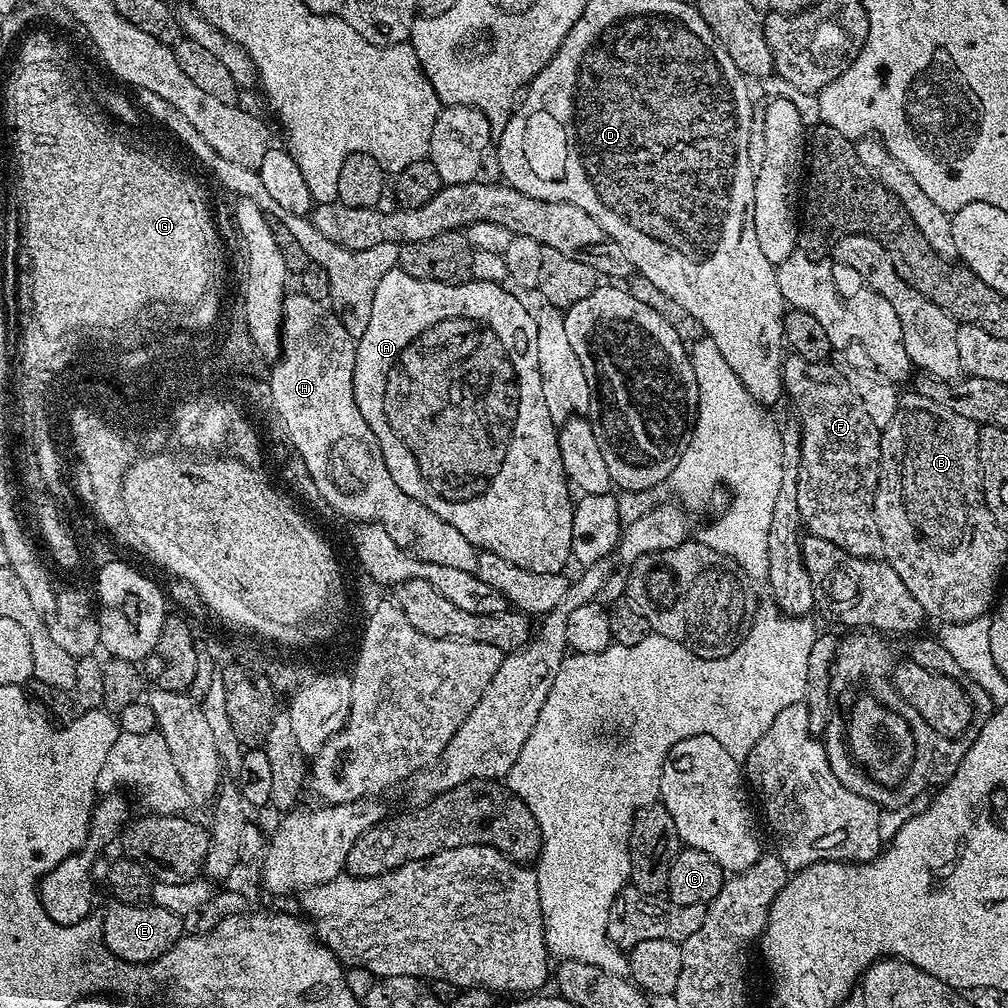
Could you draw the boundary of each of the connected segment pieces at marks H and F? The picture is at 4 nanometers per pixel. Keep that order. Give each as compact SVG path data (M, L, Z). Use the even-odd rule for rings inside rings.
M299 290L293 292L293 296L291 293L284 298L284 325L280 328L282 351L280 359L271 365L267 383L272 391L275 419L280 419L285 432L283 435L292 444L293 451L301 456L306 476L312 479L317 494L336 513L352 519L352 522L381 524L400 548L422 561L456 570L474 570L479 553L473 544L438 514L422 506L422 502L414 502L410 494L398 490L398 482L390 478L378 438L374 438L374 430L370 430L366 418L362 418L362 410L358 410L358 402L354 398L352 379L357 341L346 334L346 326L342 326L327 303L310 298Z
M795 354L784 357L784 396L792 399L796 407L795 419L801 430L801 466L798 478L798 510L803 527L811 535L830 542L835 547L858 558L875 560L883 557L882 534L878 534L878 522L874 518L874 494L880 473L881 429L870 422L866 406L859 391L848 385L848 380L832 365L832 362L815 364Z

